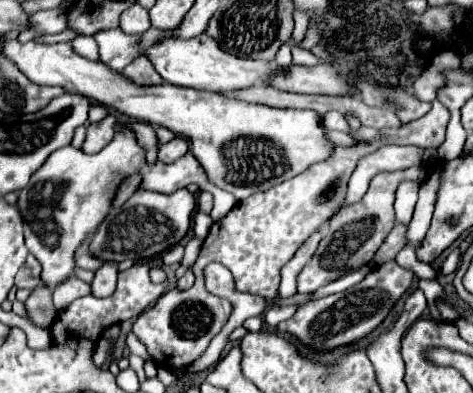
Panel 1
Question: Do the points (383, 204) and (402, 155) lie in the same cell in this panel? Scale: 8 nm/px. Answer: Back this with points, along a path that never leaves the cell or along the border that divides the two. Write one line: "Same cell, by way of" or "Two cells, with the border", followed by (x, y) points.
Two cells, with the border (345, 205), (361, 200), (362, 196), (368, 191), (372, 178), (379, 173), (407, 170), (417, 165), (424, 165)

